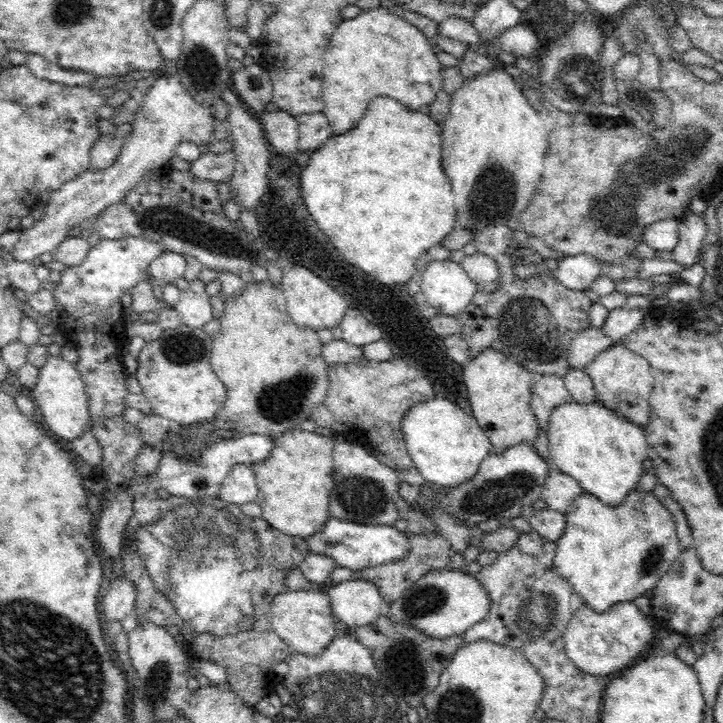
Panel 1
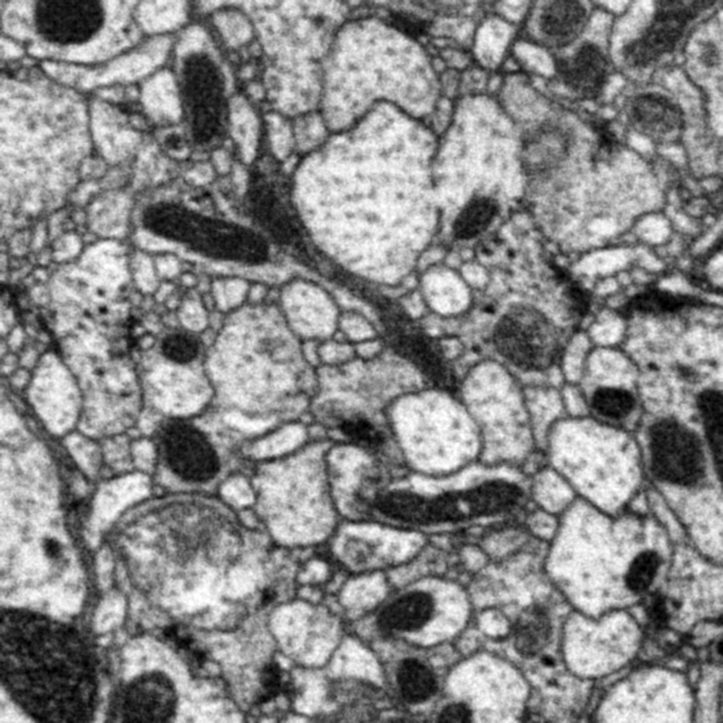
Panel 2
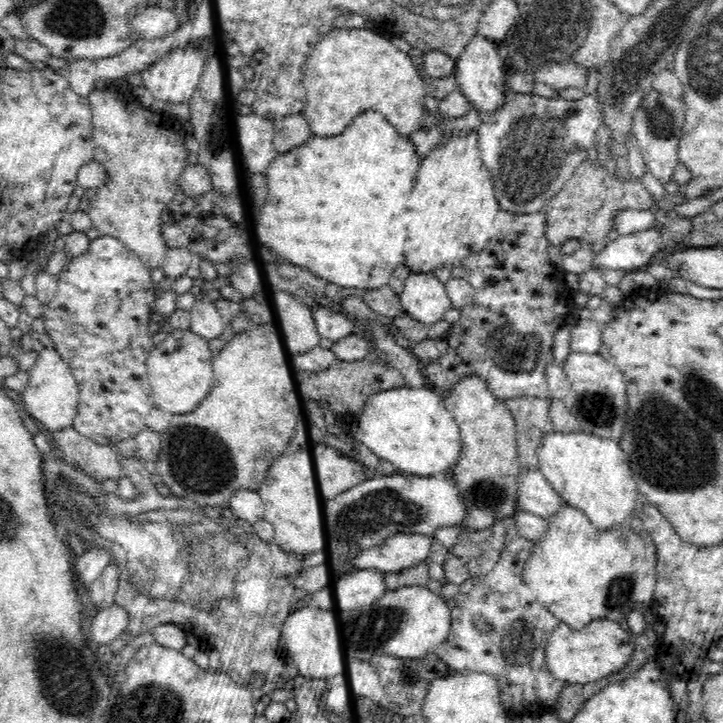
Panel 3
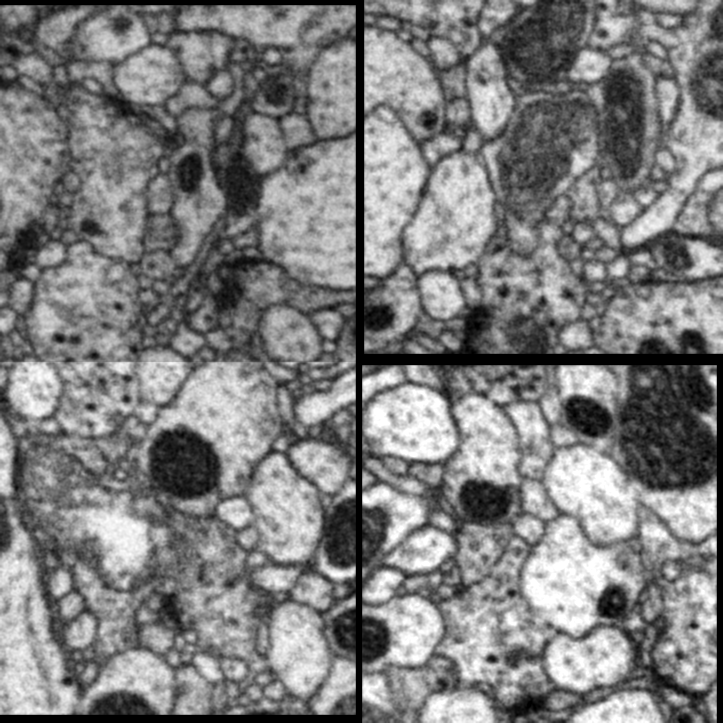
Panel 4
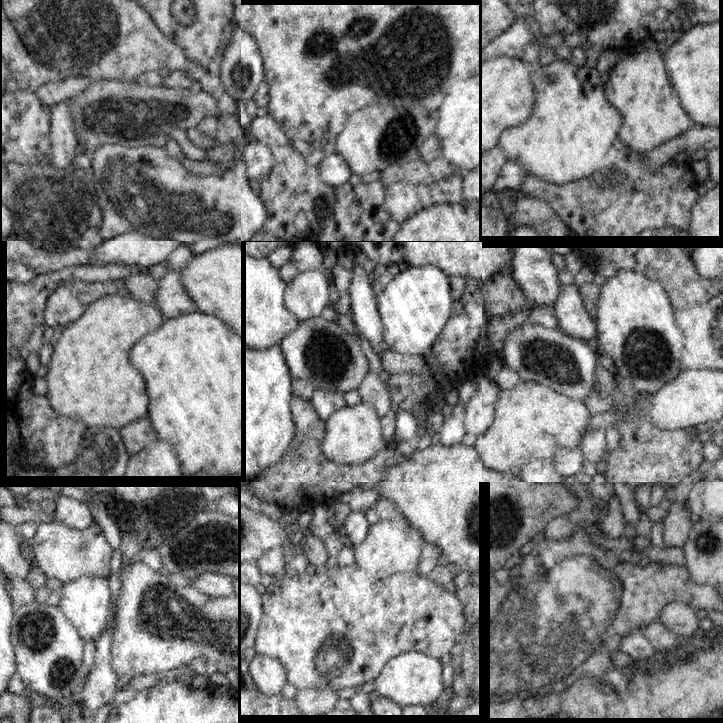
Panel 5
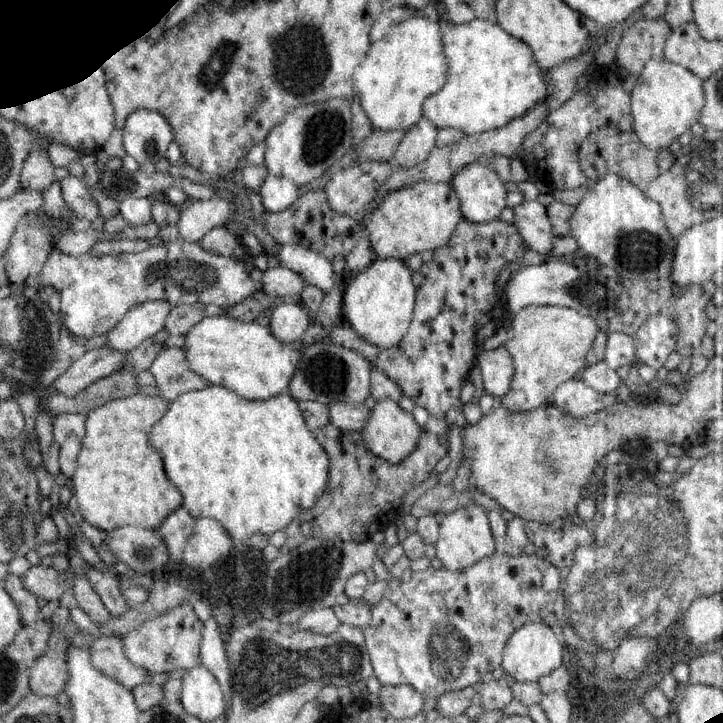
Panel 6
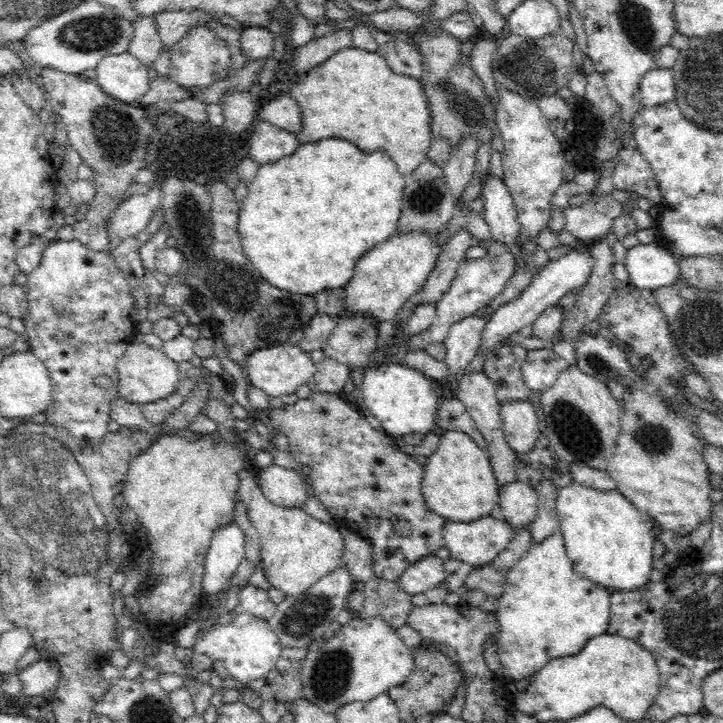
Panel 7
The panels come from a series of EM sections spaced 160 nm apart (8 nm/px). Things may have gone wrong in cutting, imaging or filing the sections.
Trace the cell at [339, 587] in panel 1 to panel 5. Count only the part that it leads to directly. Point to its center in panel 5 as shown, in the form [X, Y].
[571, 314]

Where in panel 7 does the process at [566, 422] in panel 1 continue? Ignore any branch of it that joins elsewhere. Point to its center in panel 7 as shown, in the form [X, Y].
[603, 532]

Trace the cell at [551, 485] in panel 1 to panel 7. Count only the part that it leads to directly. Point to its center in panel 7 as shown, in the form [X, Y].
[518, 502]

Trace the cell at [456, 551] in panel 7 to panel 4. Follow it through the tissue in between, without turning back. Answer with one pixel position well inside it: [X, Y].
[426, 550]

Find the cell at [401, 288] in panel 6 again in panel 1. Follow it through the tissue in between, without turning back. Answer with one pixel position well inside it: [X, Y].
[446, 445]

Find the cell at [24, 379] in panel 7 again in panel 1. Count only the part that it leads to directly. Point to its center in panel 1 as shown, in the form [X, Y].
[60, 392]

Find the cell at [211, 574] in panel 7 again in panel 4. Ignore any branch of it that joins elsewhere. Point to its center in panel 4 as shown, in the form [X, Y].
[235, 512]

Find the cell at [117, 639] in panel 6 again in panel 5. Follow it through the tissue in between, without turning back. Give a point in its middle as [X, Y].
[3, 544]

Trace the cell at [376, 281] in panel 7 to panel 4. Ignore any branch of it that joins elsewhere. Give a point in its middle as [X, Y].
[456, 221]

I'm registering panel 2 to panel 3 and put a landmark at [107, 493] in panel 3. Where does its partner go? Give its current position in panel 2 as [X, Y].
[100, 494]

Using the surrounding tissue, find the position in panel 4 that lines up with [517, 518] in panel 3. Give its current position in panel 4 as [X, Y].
[521, 519]

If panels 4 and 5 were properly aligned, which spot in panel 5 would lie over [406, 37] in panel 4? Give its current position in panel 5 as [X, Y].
[49, 336]

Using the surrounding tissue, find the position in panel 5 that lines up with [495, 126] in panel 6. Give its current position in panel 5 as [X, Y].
[567, 186]

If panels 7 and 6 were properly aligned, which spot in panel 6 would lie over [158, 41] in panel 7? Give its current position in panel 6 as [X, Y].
[162, 684]

